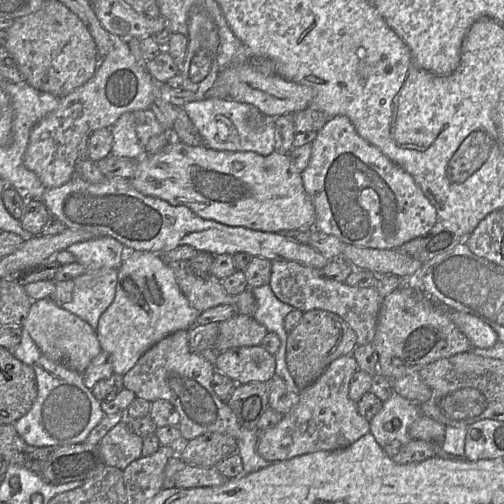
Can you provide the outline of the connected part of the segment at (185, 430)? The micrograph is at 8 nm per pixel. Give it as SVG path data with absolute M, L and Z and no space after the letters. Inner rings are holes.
M188 330L172 333L147 350L123 375L124 388L149 402L157 399L170 401L179 413L178 427L184 441L211 432L226 434L237 440L241 425L228 404L216 395L212 387L215 367L201 353L191 351L188 333Z

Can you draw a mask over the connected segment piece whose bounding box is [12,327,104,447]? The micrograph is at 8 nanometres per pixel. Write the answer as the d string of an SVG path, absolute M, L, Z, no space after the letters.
M23 327L21 341L12 350L12 354L33 368L37 380L37 396L31 409L13 423L19 436L34 447L58 447L85 442L103 418L104 412L101 402L94 397L92 390L85 386L82 374L45 357Z

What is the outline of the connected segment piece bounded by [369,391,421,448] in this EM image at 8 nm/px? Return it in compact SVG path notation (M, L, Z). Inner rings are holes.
M394 392L383 402L379 412L369 420L370 432L383 448L392 440L398 440L402 446L412 439L409 427L421 416L420 405ZM393 422L394 430L387 431L385 424Z

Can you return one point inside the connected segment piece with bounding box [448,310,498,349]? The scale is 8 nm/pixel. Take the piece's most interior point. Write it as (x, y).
(480, 334)

